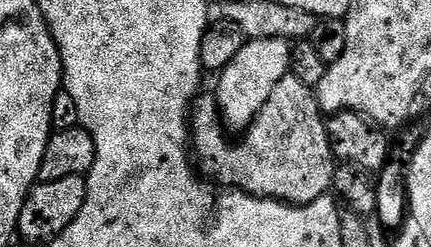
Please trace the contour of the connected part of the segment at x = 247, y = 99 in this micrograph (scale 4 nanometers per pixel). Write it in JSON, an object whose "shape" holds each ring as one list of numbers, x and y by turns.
{"shape":[[264,38,263,40,247,40,246,45,236,57,227,63,217,77,218,111,222,123,227,129,245,130,258,117,264,102,268,102,276,82,280,82,292,68,292,44,288,40]]}

